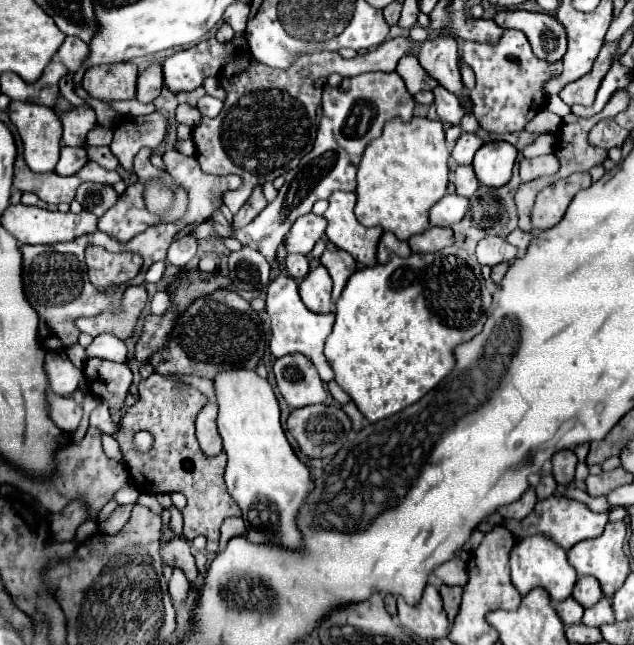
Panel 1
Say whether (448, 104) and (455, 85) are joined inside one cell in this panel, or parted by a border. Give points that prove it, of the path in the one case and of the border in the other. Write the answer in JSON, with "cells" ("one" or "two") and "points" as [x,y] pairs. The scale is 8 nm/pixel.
{"cells":"two","points":[[440,85],[459,99],[467,114]]}

